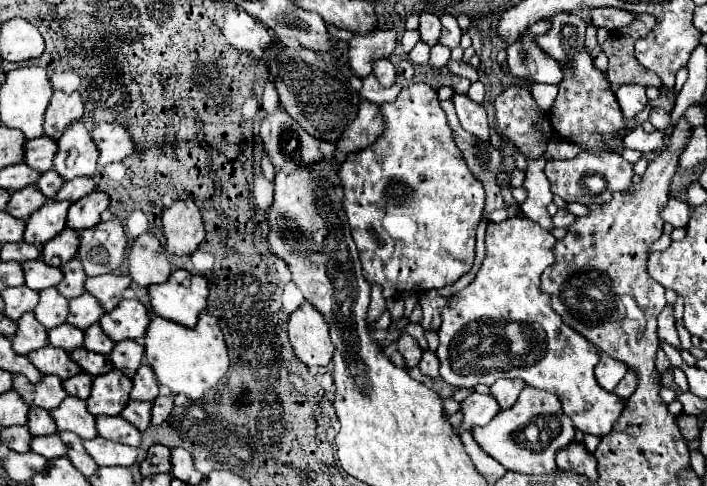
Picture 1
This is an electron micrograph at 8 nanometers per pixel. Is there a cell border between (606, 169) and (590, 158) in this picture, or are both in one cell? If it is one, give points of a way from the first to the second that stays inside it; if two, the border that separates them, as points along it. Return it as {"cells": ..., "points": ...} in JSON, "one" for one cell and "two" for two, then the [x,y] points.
{"cells":"one","points":[[598,164]]}

